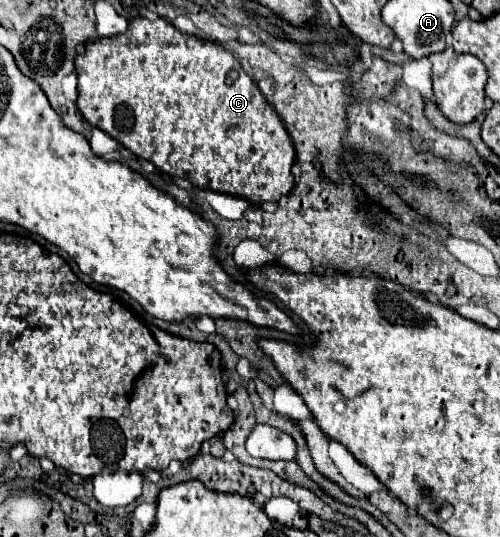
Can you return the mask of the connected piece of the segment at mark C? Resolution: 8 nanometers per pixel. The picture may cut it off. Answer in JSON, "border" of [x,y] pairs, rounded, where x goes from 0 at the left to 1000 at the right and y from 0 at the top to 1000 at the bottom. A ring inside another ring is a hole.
{"border":[[[270,32],[258,43],[258,58],[250,65],[242,61],[242,65],[230,65],[230,69],[202,69],[202,73],[190,73],[190,76],[174,80],[170,99],[154,102],[150,125],[154,125],[154,143],[158,143],[154,199],[166,214],[166,222],[178,233],[198,236],[214,251],[222,251],[230,263],[238,263],[266,289],[274,289],[290,300],[302,300],[322,322],[334,322],[342,330],[366,330],[366,333],[382,337],[386,345],[402,348],[402,352],[422,352],[422,356],[434,356],[434,359],[454,359],[454,363],[482,367],[482,371],[498,374],[502,382],[522,382],[530,374],[558,374],[566,363],[582,359],[582,352],[590,345],[590,330],[582,322],[582,311],[590,304],[590,270],[586,270],[562,218],[554,218],[554,207],[546,203],[546,196],[526,181],[526,173],[518,169],[506,143],[498,143],[490,136],[490,128],[482,125],[482,117],[470,110],[470,102],[462,95],[430,84],[426,76],[410,76],[410,73],[398,73],[390,65],[370,65],[370,61],[354,58],[330,35],[298,39],[290,32]]]}

